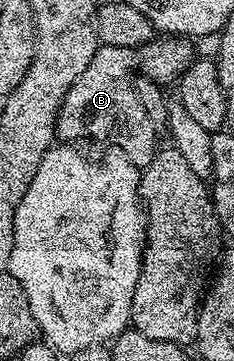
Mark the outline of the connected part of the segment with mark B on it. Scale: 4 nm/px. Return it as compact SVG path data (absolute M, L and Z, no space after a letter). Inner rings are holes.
M157 37L144 47L105 47L97 46L90 65L86 65L82 77L70 85L70 93L60 106L56 118L56 134L61 140L76 141L87 135L105 135L117 143L119 150L138 168L145 168L156 156L158 150L158 132L150 125L150 117L146 117L146 109L142 109L142 101L138 101L138 93L134 86L136 70L145 79L154 79L161 85L179 80L194 58L194 52L187 38Z

